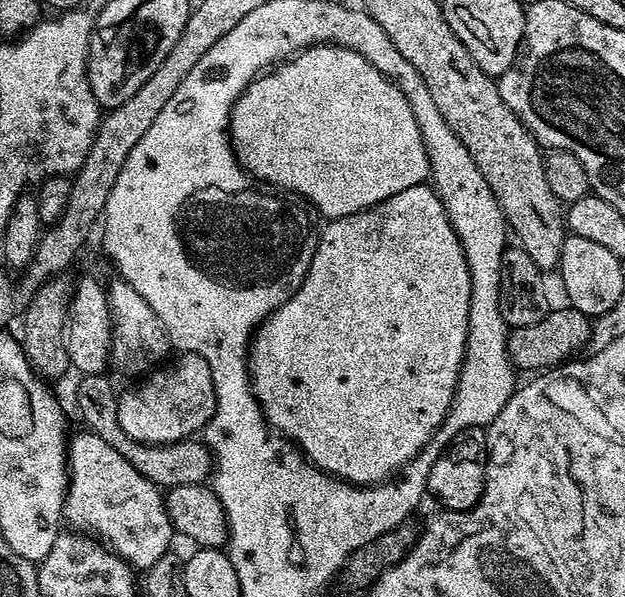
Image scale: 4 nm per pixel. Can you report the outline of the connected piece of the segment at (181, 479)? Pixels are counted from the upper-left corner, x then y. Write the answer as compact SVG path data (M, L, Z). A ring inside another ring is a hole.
M104 374L81 375L78 378L77 411L81 414L82 421L85 422L84 426L94 435L103 437L103 441L107 441L111 449L117 450L124 459L131 461L131 465L139 469L139 473L143 473L143 477L147 477L147 481L151 481L156 487L168 489L192 483L204 484L210 478L213 465L213 457L204 442L192 437L181 442L157 446L133 440L120 427L117 416L118 396L105 378Z

